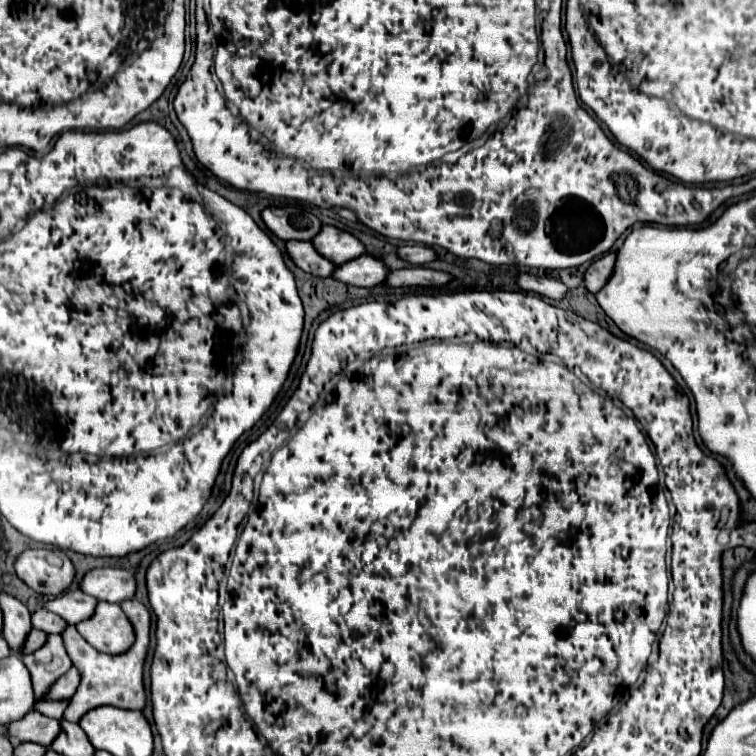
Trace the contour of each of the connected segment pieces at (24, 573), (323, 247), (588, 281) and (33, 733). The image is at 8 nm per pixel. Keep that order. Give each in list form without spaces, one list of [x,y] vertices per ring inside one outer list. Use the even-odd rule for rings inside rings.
[[[26,549],[16,557],[16,575],[36,593],[58,597],[64,593],[72,579],[72,561],[60,549]]]
[[[324,225],[320,231],[312,237],[312,245],[320,255],[324,255],[328,261],[340,265],[348,259],[354,259],[364,253],[364,245],[350,233]]]
[[[606,253],[602,255],[600,259],[596,259],[584,273],[584,287],[590,291],[590,293],[596,293],[602,289],[602,285],[608,281],[612,269],[614,269],[614,259],[616,259],[616,253]]]
[[[30,709],[20,721],[12,721],[6,725],[8,737],[14,741],[32,741],[48,747],[52,739],[60,733],[60,723],[42,715],[36,709]]]

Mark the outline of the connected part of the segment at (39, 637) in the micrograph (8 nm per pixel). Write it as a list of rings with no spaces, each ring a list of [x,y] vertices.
[[[32,629],[32,631],[28,633],[28,637],[26,637],[26,641],[24,641],[24,647],[22,647],[22,651],[18,653],[18,657],[28,655],[28,653],[34,653],[36,649],[40,649],[40,645],[44,645],[44,641],[46,641],[46,633],[44,633],[44,631],[38,631],[38,629]]]

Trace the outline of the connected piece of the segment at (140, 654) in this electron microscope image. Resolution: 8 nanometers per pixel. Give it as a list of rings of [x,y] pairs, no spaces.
[[[126,599],[120,603],[120,607],[130,621],[136,621],[134,623],[136,625],[136,641],[130,647],[130,651],[126,651],[122,655],[106,655],[106,653],[96,651],[92,645],[88,645],[82,639],[82,635],[76,631],[74,625],[68,625],[60,633],[70,661],[80,673],[80,685],[78,685],[76,693],[70,697],[68,707],[64,711],[64,719],[68,719],[72,723],[78,723],[78,719],[80,719],[80,715],[84,715],[84,711],[98,707],[98,705],[116,705],[116,707],[124,707],[124,709],[142,709],[144,707],[146,695],[144,695],[144,685],[142,685],[142,663],[144,663],[144,657],[148,651],[150,613],[136,599]]]

